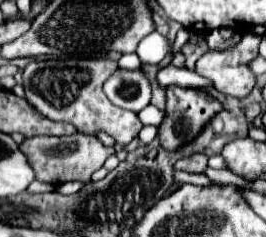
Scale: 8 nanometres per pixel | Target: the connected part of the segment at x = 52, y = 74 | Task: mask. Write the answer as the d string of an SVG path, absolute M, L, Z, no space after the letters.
M109 58L95 60L33 60L23 70L23 88L27 102L47 118L57 122L71 122L79 132L93 134L97 130L107 132L117 144L127 146L143 128L135 112L121 110L109 102L103 92L103 84L117 70L117 62Z

